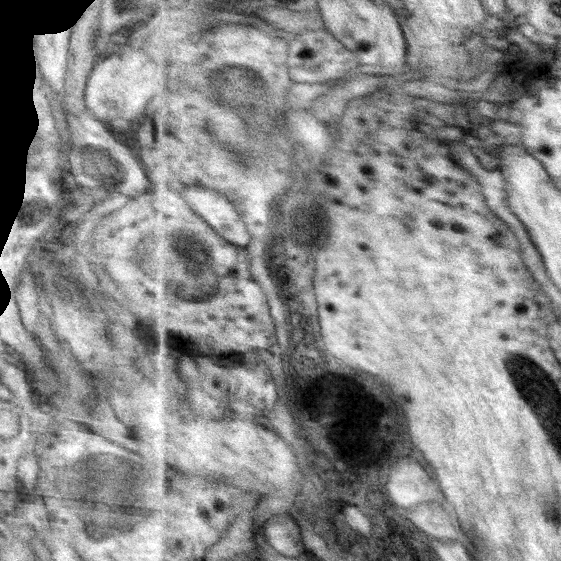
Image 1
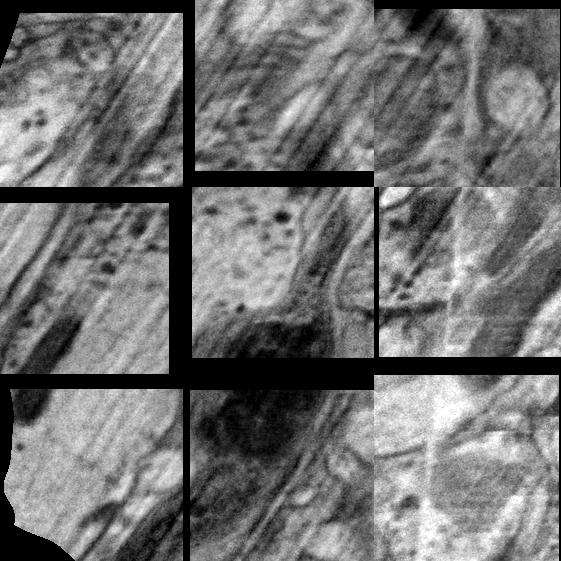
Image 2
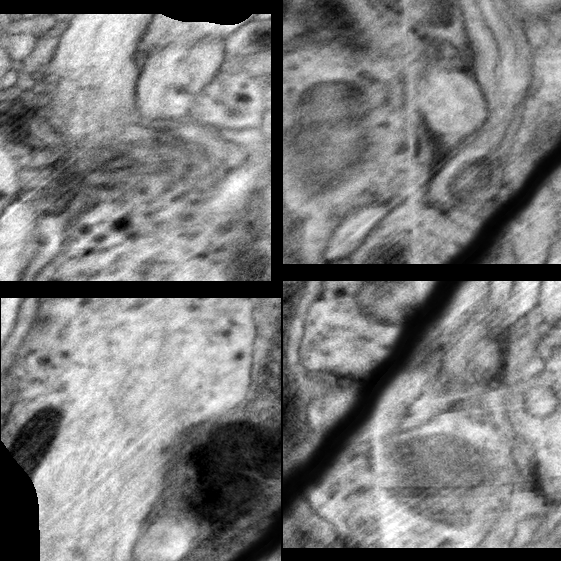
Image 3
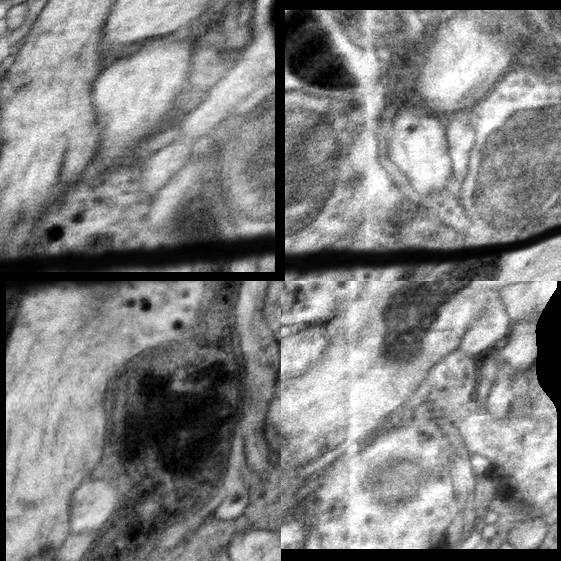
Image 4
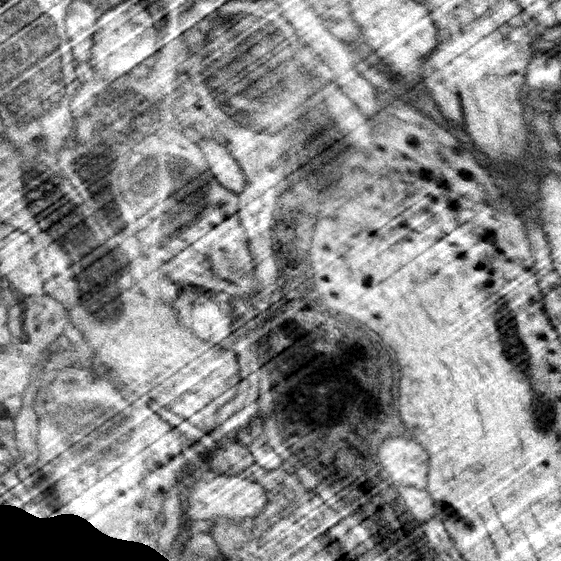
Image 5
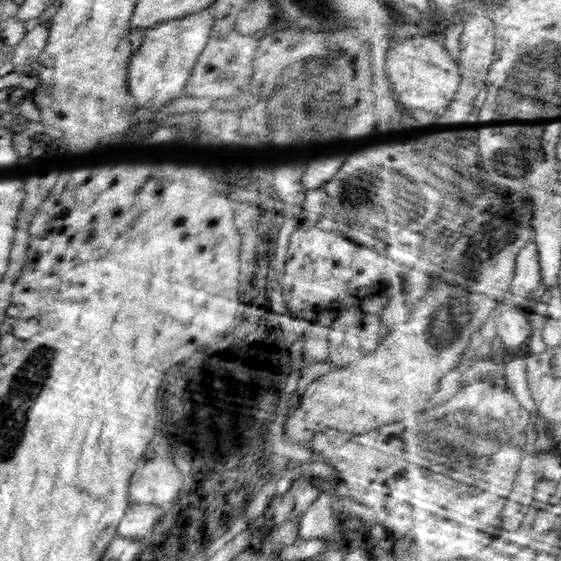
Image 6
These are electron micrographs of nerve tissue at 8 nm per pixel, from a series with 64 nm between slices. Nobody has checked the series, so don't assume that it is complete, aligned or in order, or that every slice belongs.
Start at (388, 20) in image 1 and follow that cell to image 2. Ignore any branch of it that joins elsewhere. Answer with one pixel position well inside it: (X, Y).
(257, 14)

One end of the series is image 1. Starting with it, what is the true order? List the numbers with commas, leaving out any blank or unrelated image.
1, 3, 6, 2, 5, 4

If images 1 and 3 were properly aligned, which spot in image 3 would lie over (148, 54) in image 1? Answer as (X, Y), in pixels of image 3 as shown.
(421, 70)

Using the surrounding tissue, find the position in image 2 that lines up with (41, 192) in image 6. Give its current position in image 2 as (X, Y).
(110, 177)

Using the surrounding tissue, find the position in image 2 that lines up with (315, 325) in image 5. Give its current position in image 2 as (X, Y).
(282, 325)

